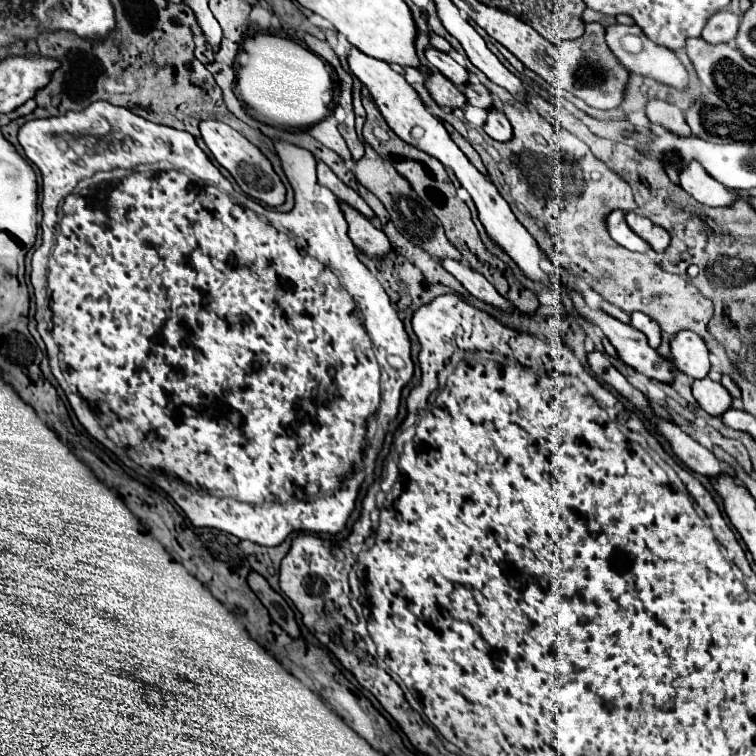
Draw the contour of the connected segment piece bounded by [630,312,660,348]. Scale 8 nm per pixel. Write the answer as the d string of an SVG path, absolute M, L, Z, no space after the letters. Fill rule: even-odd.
M632 312L630 326L636 328L636 330L640 330L640 332L644 332L646 338L648 338L648 344L652 348L658 348L658 344L660 344L660 326L652 318L648 318L642 312Z

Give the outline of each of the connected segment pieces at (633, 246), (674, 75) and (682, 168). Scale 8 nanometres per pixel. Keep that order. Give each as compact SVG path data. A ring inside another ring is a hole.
M612 210L608 216L606 216L606 228L608 228L608 234L614 242L618 242L620 246L628 248L628 250L634 250L634 252L648 252L650 246L640 240L640 236L636 236L628 224L624 222L624 212L622 210Z
M624 24L606 26L606 42L608 42L610 50L616 54L616 58L618 58L630 72L640 74L640 76L646 76L646 78L652 78L652 80L662 82L662 84L666 84L666 86L670 86L670 88L676 88L676 90L680 90L680 92L688 90L688 72L686 72L684 64L680 62L680 58L676 56L676 52L670 50L670 48L664 48L664 46L660 46L660 44L656 44L656 42L652 42L648 36L642 34L642 28L640 28L640 26L636 26L636 24L632 24L632 26L624 26ZM628 34L638 36L638 38L632 38L632 40L636 40L636 42L640 40L640 44L642 44L640 52L628 52L630 48L624 46L624 42L622 42L624 36L628 36Z
M696 160L682 162L676 166L676 170L680 176L682 188L688 194L692 194L698 202L702 202L706 206L724 206L724 204L734 202L734 194L730 190L726 190L726 186L722 186L720 182L710 178L706 174L706 170L700 166L700 162L696 162Z

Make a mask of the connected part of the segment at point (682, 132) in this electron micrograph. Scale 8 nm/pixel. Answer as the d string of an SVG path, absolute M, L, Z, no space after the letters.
M662 100L648 102L646 114L648 114L652 124L662 126L666 130L672 130L672 134L676 134L680 138L688 138L692 134L686 120L684 120L684 114L676 106L672 106L668 102L662 102Z

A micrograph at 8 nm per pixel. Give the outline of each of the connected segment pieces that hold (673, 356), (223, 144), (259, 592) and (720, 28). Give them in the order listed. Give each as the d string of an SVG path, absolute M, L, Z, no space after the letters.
M682 330L672 338L670 360L680 372L688 374L690 378L704 378L710 370L708 348L704 340L690 330Z
M202 120L200 134L202 134L202 140L206 142L206 146L210 148L212 156L218 160L218 164L224 166L234 176L234 180L240 184L240 188L248 196L252 196L254 200L260 200L268 206L284 204L286 186L280 180L280 176L274 172L270 160L254 144L250 144L242 134L238 134L234 128L230 128L224 122L218 122L218 120Z
M250 572L248 574L248 586L252 588L252 592L258 596L258 600L266 606L266 610L270 612L272 620L286 632L290 634L292 638L298 638L300 636L300 628L296 624L296 618L294 618L294 612L292 608L288 606L288 602L276 592L272 590L272 586L268 584L268 580L264 576L260 576L258 572Z
M720 10L706 22L706 26L702 30L702 38L712 44L730 42L736 38L738 24L740 24L740 18L736 14L728 12L728 10Z

